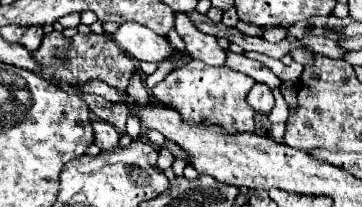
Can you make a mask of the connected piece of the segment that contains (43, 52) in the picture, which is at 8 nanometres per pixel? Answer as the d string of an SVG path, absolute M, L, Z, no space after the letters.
M62 32L62 50L58 50L56 34L46 34L40 50L36 50L34 54L36 58L40 58L40 62L44 62L44 66L48 66L48 74L56 74L56 78L64 78L64 82L72 82L72 86L82 86L84 82L90 82L92 78L100 78L102 82L108 82L110 86L116 86L118 90L126 90L128 80L138 64L124 50L120 50L114 44L114 40L106 34L66 36Z

